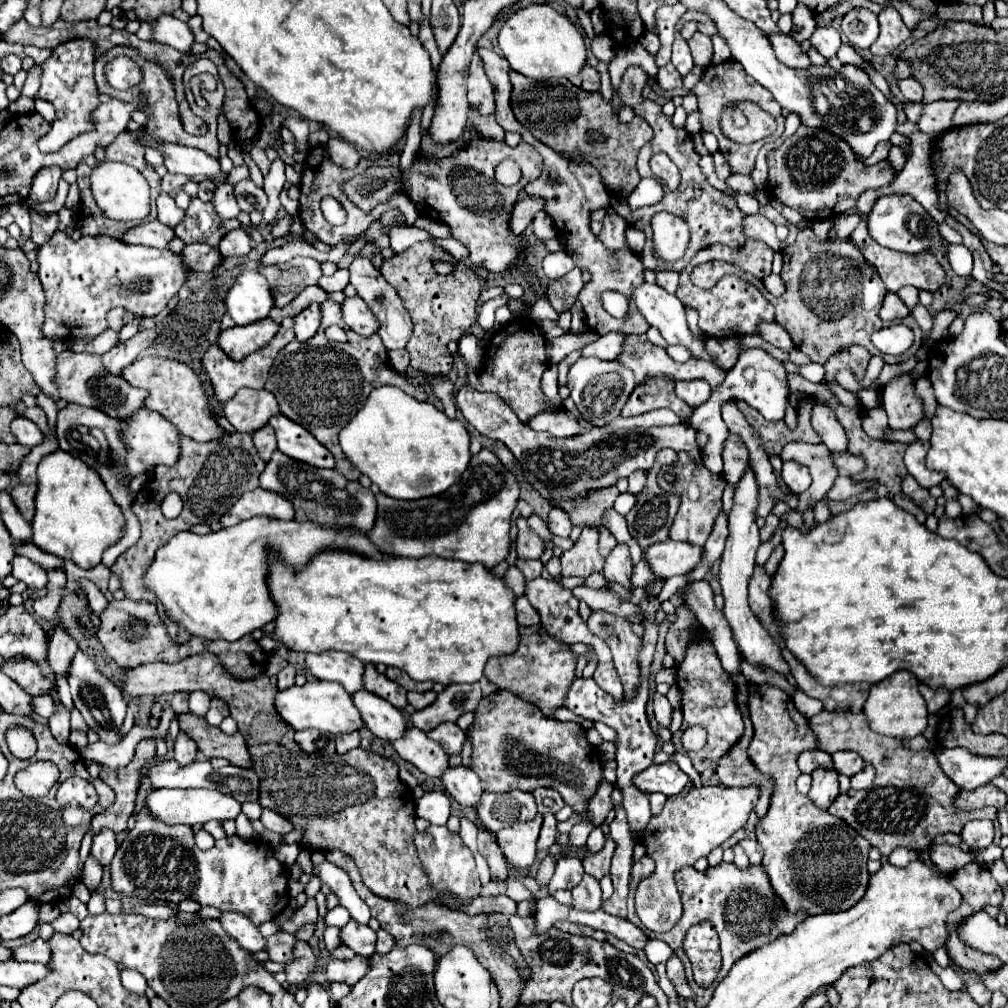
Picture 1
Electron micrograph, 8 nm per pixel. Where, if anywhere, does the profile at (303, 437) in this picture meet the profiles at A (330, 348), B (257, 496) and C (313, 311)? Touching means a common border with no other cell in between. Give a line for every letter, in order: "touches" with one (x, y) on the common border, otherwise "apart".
A: touches (312, 435)
B: apart
C: apart

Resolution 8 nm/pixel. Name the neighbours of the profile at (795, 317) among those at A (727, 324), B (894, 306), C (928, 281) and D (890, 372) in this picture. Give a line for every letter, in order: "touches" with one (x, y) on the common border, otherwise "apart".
A: touches (771, 305)
B: touches (879, 310)
C: touches (870, 263)
D: touches (900, 362)

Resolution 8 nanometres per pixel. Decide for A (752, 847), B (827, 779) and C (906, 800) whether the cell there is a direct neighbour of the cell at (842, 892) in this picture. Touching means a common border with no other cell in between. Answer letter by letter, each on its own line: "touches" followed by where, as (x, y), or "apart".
A: touches (762, 849)
B: touches (814, 804)
C: touches (850, 827)

